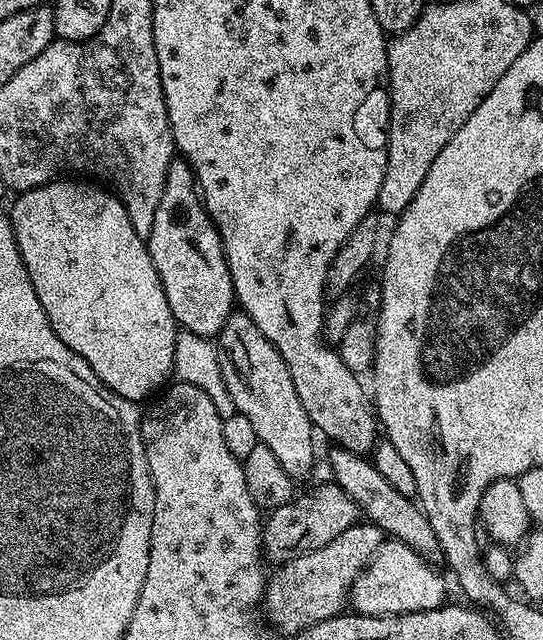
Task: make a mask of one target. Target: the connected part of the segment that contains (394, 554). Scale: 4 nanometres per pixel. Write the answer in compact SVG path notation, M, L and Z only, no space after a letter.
M393 540L383 541L372 556L369 566L360 573L350 589L349 605L357 613L382 617L383 614L411 614L437 610L447 601L446 582L433 570L431 563L422 558L408 544Z

